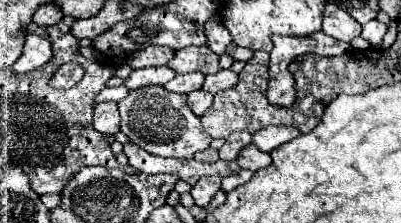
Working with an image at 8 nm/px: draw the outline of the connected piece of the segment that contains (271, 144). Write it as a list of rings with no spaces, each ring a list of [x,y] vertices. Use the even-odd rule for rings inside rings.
[[[266,126],[266,128],[258,130],[252,136],[252,144],[258,150],[272,152],[276,146],[280,146],[284,142],[290,142],[290,140],[294,140],[298,136],[300,136],[300,132],[296,128],[292,128],[292,126]]]

